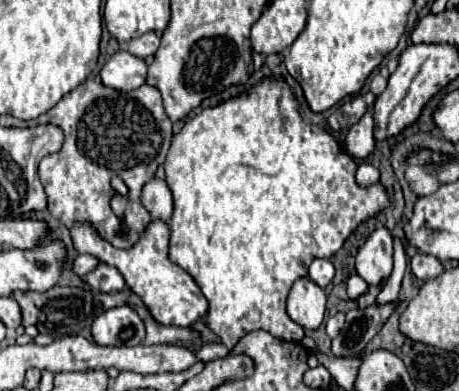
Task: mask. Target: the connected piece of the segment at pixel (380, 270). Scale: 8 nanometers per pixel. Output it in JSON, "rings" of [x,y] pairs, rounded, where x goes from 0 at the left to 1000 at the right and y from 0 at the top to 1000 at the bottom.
{"rings":[[[824,581],[806,596],[776,647],[776,698],[802,724],[824,729],[854,698],[854,596]]]}

